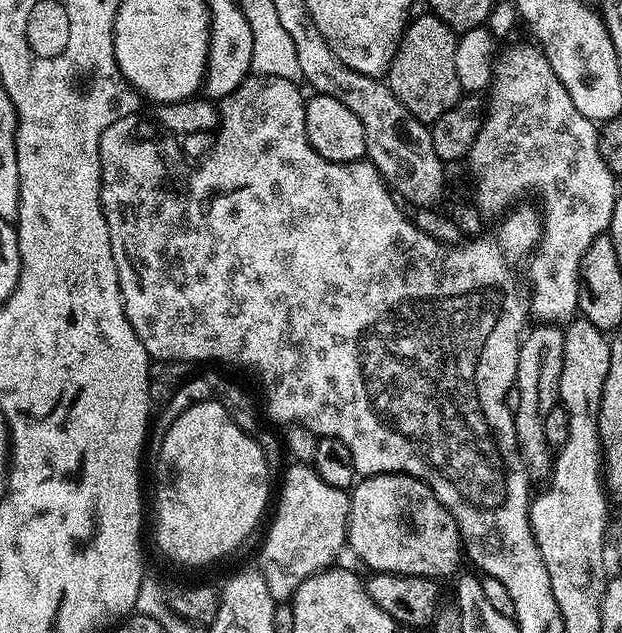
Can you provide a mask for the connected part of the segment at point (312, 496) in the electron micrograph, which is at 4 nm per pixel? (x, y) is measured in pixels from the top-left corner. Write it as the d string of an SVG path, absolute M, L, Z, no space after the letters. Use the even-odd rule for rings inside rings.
M289 463L289 468L284 472L284 485L280 488L280 501L276 504L276 517L272 520L272 525L268 528L268 533L264 536L264 545L260 548L260 565L258 571L264 577L266 587L269 588L273 600L277 602L291 601L292 595L298 590L298 586L302 586L302 582L306 582L306 578L310 578L314 574L324 571L333 563L332 560L340 552L340 547L345 547L348 539L348 515L350 514L350 496L345 489L335 488L334 486L326 486L326 482L322 482L322 478L318 478L315 468L307 464Z

